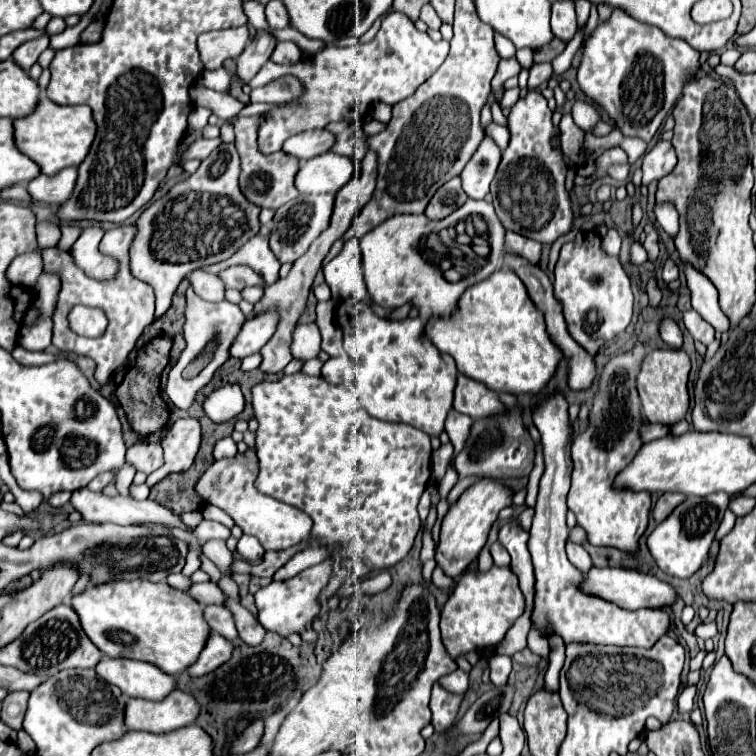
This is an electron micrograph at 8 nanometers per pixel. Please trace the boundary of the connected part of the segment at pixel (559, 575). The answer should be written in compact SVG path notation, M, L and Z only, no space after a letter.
M562 393L552 395L544 403L534 409L534 425L542 435L544 447L544 461L546 471L540 479L540 493L536 503L536 515L530 529L528 549L532 553L534 575L536 575L536 595L534 595L534 609L532 609L532 625L548 637L556 633L564 639L566 645L570 643L594 643L594 645L634 645L634 647L652 647L662 635L670 629L670 615L662 609L640 609L628 611L610 603L602 597L588 595L582 591L584 573L578 571L564 549L568 537L566 525L566 495L570 489L570 473L572 473L572 459L568 455L570 447L570 423L568 423L568 403Z

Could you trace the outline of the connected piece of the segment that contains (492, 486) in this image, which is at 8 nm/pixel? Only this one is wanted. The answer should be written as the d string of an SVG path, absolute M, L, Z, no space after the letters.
M484 479L474 483L468 491L464 491L460 495L460 499L450 505L444 521L442 521L442 529L440 529L440 541L436 547L436 565L442 567L442 571L448 577L458 577L464 573L464 569L480 555L482 547L486 545L488 539L488 531L492 527L492 523L498 517L498 511L508 507L512 503L512 493L502 487L500 483L496 483L494 479Z

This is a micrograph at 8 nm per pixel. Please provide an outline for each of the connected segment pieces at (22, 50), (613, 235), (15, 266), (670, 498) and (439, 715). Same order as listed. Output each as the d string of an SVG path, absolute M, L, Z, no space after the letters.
M38 37L38 39L32 39L32 41L26 41L26 43L22 43L16 51L14 51L14 61L20 65L20 67L24 67L26 71L30 71L30 67L38 61L38 57L40 57L40 53L44 51L44 49L48 49L48 45L50 45L50 37Z
M596 227L596 229L594 229L594 233L598 233L598 235L600 235L602 251L604 251L606 255L610 255L610 257L618 257L620 247L622 247L622 237L620 237L618 229L616 229L616 227L610 227L610 229L606 231L606 235L602 235L602 233L598 231L598 227Z
M39 251L16 257L8 267L8 279L14 285L22 285L26 289L32 289L40 275L42 275L42 257Z
M664 493L664 495L656 501L656 505L652 507L652 511L650 511L652 519L654 519L656 523L662 523L662 519L668 517L668 515L672 513L672 509L674 509L678 503L682 503L684 499L686 499L686 495L680 495L680 493Z
M434 683L430 709L432 709L432 725L434 725L436 733L444 735L452 727L452 723L456 721L462 699L464 699L462 693L446 691L440 683Z

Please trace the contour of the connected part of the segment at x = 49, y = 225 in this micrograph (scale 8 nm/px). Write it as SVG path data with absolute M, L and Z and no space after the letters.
M40 222L36 225L37 243L40 249L58 245L62 231L58 224L53 222Z

